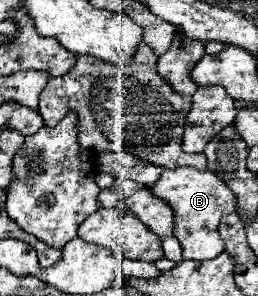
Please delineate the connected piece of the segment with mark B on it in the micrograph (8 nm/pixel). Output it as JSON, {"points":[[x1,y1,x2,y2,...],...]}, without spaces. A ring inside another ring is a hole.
{"points":[[176,168,164,170,150,186,152,194,164,200,174,212,174,236,182,246,184,260,210,260,224,252,224,242,218,234,218,224,224,214,236,212,236,200,230,188,222,184,214,172,196,168]]}

